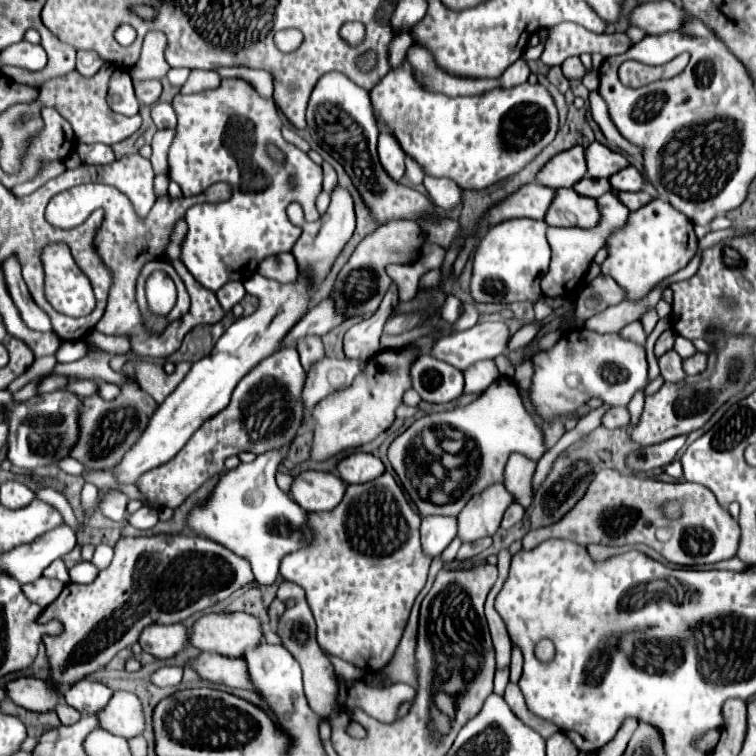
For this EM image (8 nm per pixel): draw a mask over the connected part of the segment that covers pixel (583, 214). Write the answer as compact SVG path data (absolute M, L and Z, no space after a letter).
M558 190L558 198L554 206L550 206L546 214L546 222L550 226L576 226L576 228L594 228L600 222L600 210L594 198L580 196L578 192Z

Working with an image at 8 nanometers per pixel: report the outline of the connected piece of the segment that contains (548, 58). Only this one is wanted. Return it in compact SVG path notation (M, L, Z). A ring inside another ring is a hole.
M558 24L548 30L548 40L540 60L558 66L560 50L628 50L632 40L626 34L594 34L578 24Z

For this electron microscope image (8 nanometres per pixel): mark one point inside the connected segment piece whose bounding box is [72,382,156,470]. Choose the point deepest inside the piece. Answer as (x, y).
(109, 429)

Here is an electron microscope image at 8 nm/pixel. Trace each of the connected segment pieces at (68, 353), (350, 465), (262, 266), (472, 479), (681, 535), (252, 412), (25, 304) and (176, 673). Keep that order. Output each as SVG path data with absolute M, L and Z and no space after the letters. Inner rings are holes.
M62 342L62 346L56 352L58 362L74 362L82 356L86 356L86 344L84 342Z
M354 452L348 458L340 460L338 472L346 484L366 484L382 476L386 468L378 456L366 452Z
M282 252L282 254L274 254L274 256L268 256L264 258L260 264L258 264L258 274L262 274L264 278L270 278L270 280L276 280L280 284L288 284L288 282L296 282L298 278L298 264L296 264L296 258L288 252Z
M498 378L472 404L416 420L390 444L388 460L410 500L416 504L420 518L432 514L458 516L472 496L492 484L504 482L504 466L510 452L538 462L546 454L546 442L540 424L534 422L532 414L522 404L514 382ZM438 468L444 470L440 480L436 480Z
M600 470L578 506L574 506L574 510L566 514L562 522L546 526L544 530L530 530L522 539L522 548L532 550L548 538L564 538L584 548L590 544L646 544L672 564L700 566L736 556L740 544L740 526L730 512L716 502L716 496L706 486L690 482L666 484L652 478L640 478L636 474L620 474L618 470ZM654 496L678 498L684 504L684 518L678 522L668 522L654 506Z
M294 346L278 350L262 360L258 368L250 370L238 382L226 410L206 420L170 462L142 474L138 486L146 492L146 498L156 506L178 508L204 482L224 470L224 460L228 456L236 456L238 452L262 454L266 450L286 446L286 442L296 436L302 422L300 392L304 378L306 374L298 362Z
M10 290L10 294L12 294L12 298L18 298L18 310L20 310L20 316L22 316L22 320L24 320L24 324L28 326L28 328L32 328L32 330L52 330L52 326L50 326L50 318L36 306L36 302L34 300L26 300L28 296L20 296L20 292L22 290Z
M164 666L164 668L156 670L150 676L150 680L152 680L152 684L156 684L160 688L178 686L182 682L182 668L178 668L178 666Z

